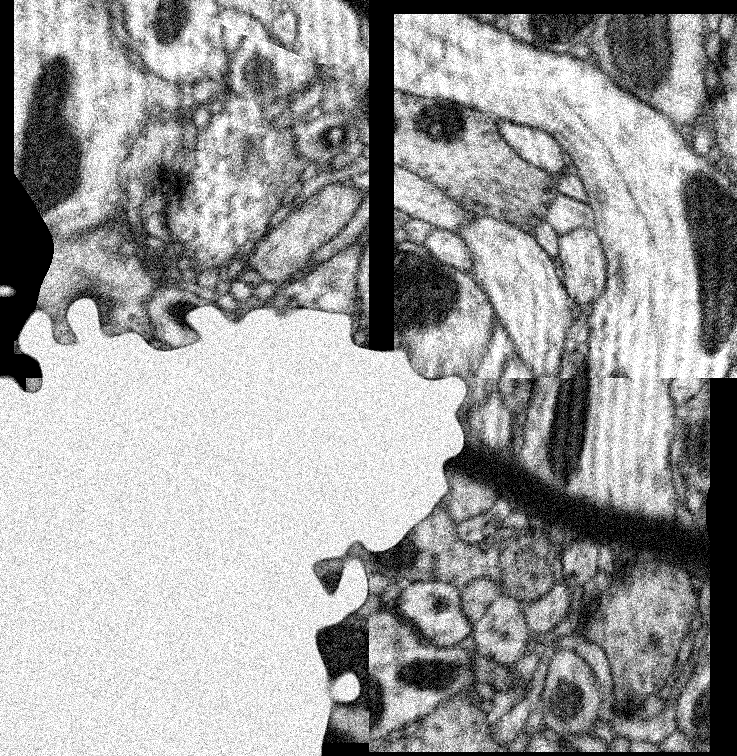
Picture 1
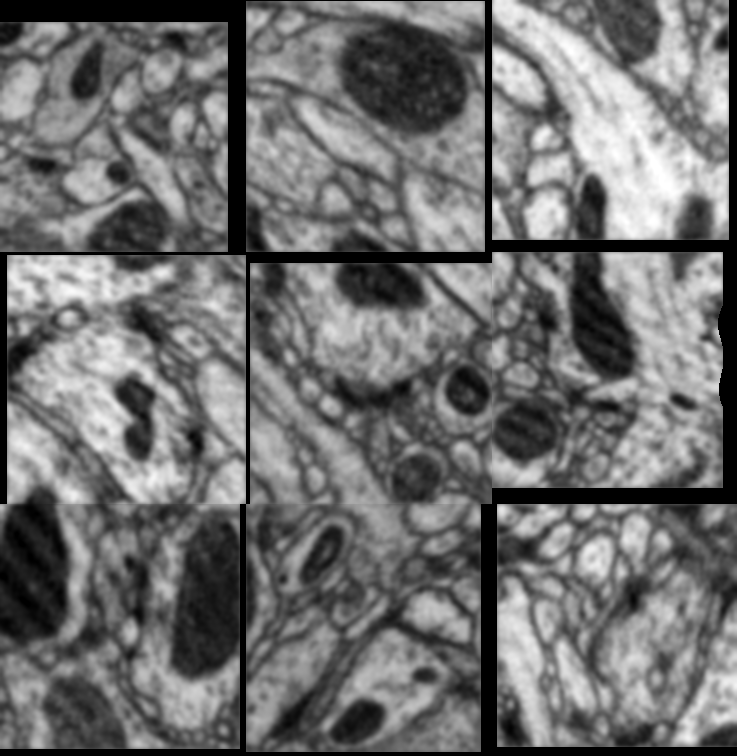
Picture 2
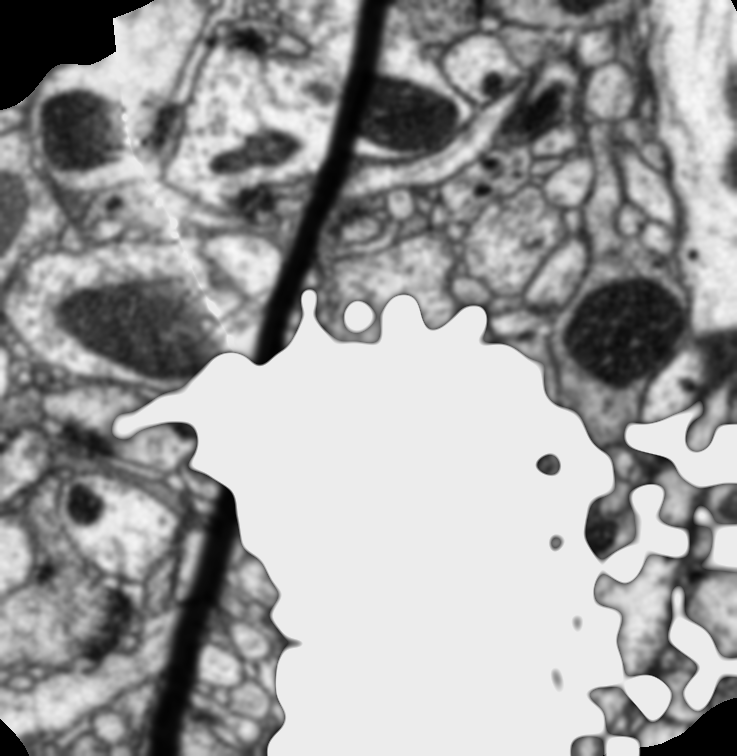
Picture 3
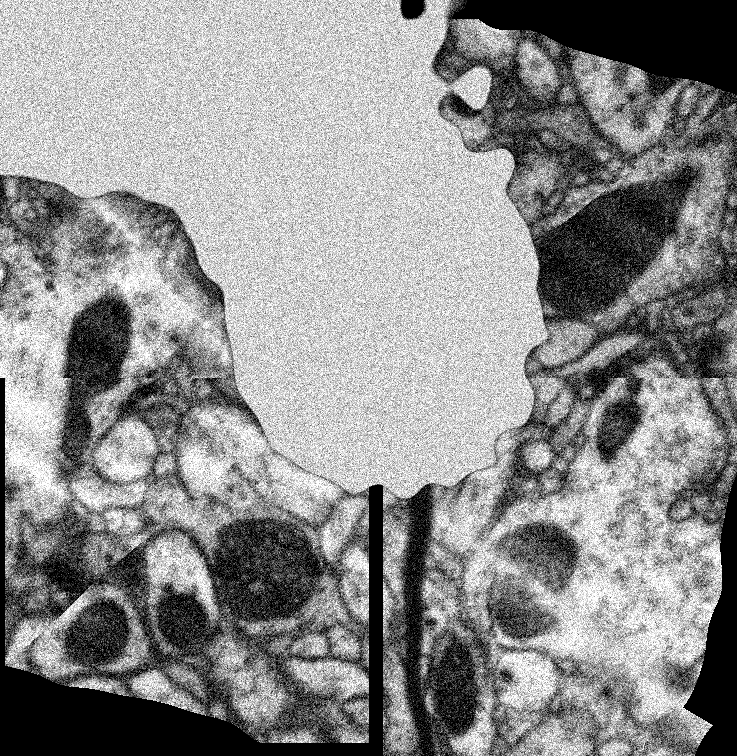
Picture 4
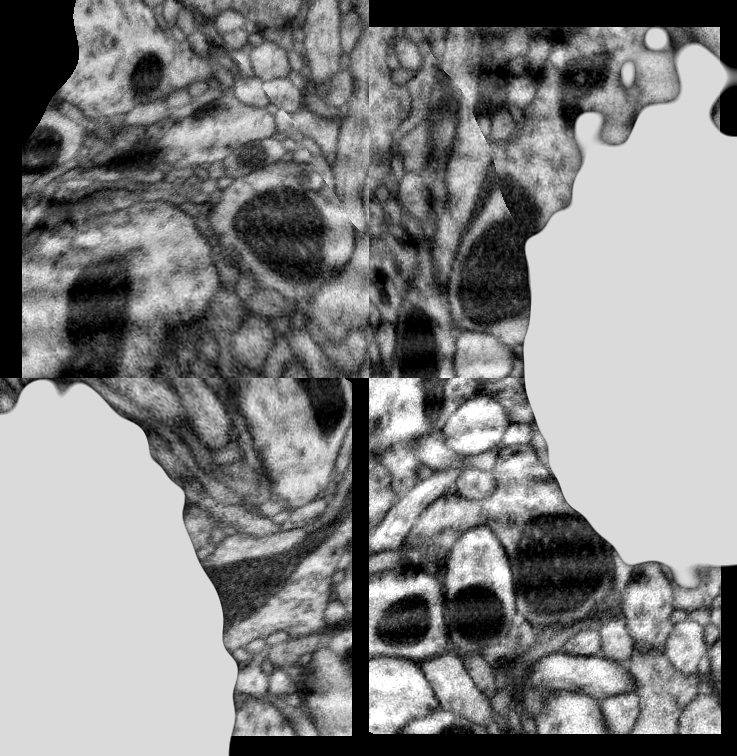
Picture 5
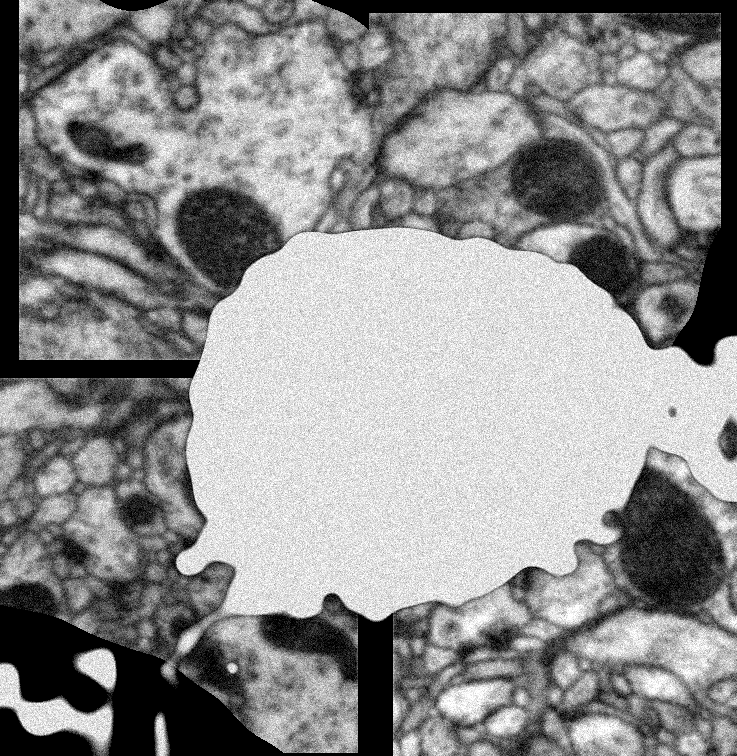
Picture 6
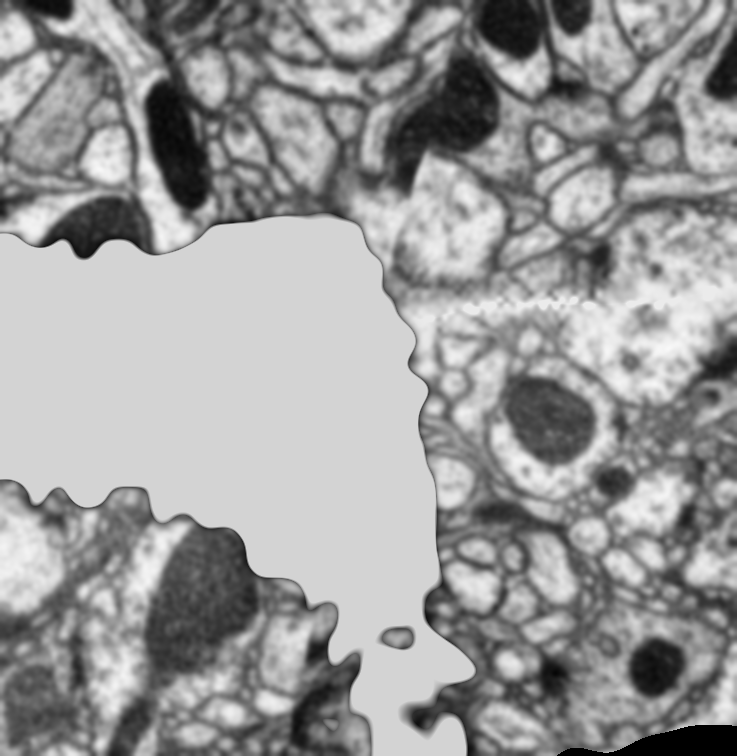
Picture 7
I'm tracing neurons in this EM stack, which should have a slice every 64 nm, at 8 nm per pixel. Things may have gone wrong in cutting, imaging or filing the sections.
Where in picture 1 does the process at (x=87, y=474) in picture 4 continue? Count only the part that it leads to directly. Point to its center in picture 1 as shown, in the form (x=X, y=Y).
(x=565, y=212)

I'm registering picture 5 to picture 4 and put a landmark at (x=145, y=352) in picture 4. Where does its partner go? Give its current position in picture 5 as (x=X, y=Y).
(x=160, y=297)

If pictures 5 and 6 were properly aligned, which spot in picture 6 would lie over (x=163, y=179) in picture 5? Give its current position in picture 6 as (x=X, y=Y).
(x=159, y=583)

